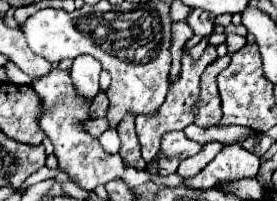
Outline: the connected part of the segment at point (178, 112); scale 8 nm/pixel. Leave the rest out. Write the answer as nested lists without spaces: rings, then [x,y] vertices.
[[[208,45],[202,53],[200,59],[192,59],[188,51],[182,53],[182,65],[180,65],[180,75],[170,81],[168,85],[168,95],[164,99],[164,105],[160,105],[160,109],[152,115],[152,117],[136,117],[136,135],[140,139],[140,145],[142,145],[142,157],[146,163],[152,163],[152,159],[156,157],[158,153],[158,147],[160,147],[160,139],[164,133],[168,131],[176,131],[176,129],[184,129],[186,125],[194,123],[194,115],[192,115],[192,105],[196,103],[196,97],[198,97],[198,85],[200,85],[200,75],[202,71],[206,69],[208,63],[216,61],[216,49],[212,45]]]

